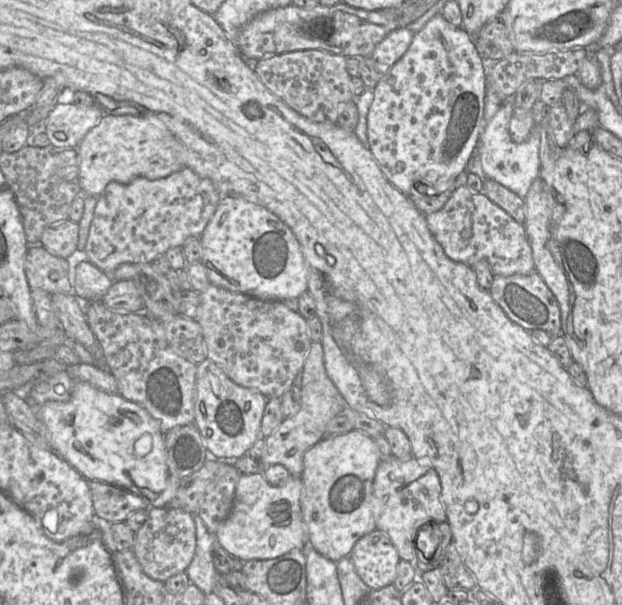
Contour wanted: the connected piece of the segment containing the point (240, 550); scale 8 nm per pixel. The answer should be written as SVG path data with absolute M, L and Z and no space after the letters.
M263 472L241 474L235 489L232 510L215 534L218 544L232 557L236 557L243 562L274 559L293 549L302 550L308 542L307 530L301 511L302 489L301 476L291 476L283 484L273 486L265 479Z

